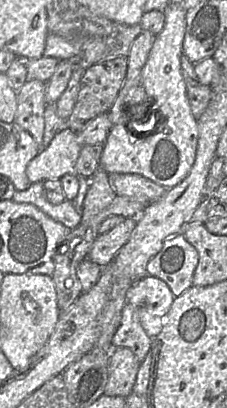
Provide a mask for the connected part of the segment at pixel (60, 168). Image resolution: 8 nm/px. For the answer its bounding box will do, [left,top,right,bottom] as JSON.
[26,128,81,181]

